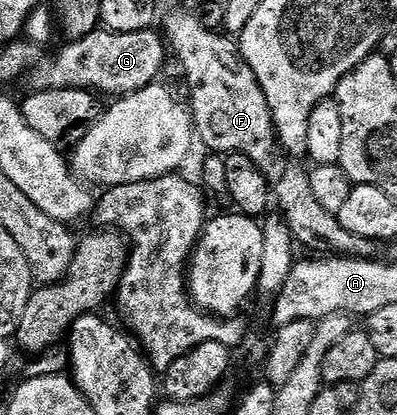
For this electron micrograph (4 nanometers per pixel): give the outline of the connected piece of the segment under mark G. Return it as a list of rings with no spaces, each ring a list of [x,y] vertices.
[[[98,28],[91,36],[83,36],[83,40],[65,44],[58,54],[44,57],[28,73],[28,89],[33,92],[92,90],[112,96],[133,94],[158,81],[157,73],[165,62],[165,54],[167,56],[166,43],[156,29],[114,34],[111,30]]]

